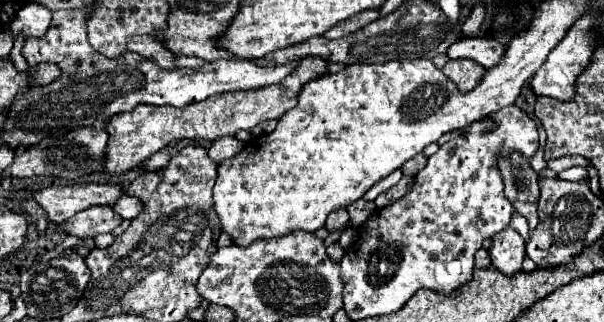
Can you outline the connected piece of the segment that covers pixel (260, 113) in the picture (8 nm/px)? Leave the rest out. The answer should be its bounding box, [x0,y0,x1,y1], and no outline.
[105,56,327,176]

